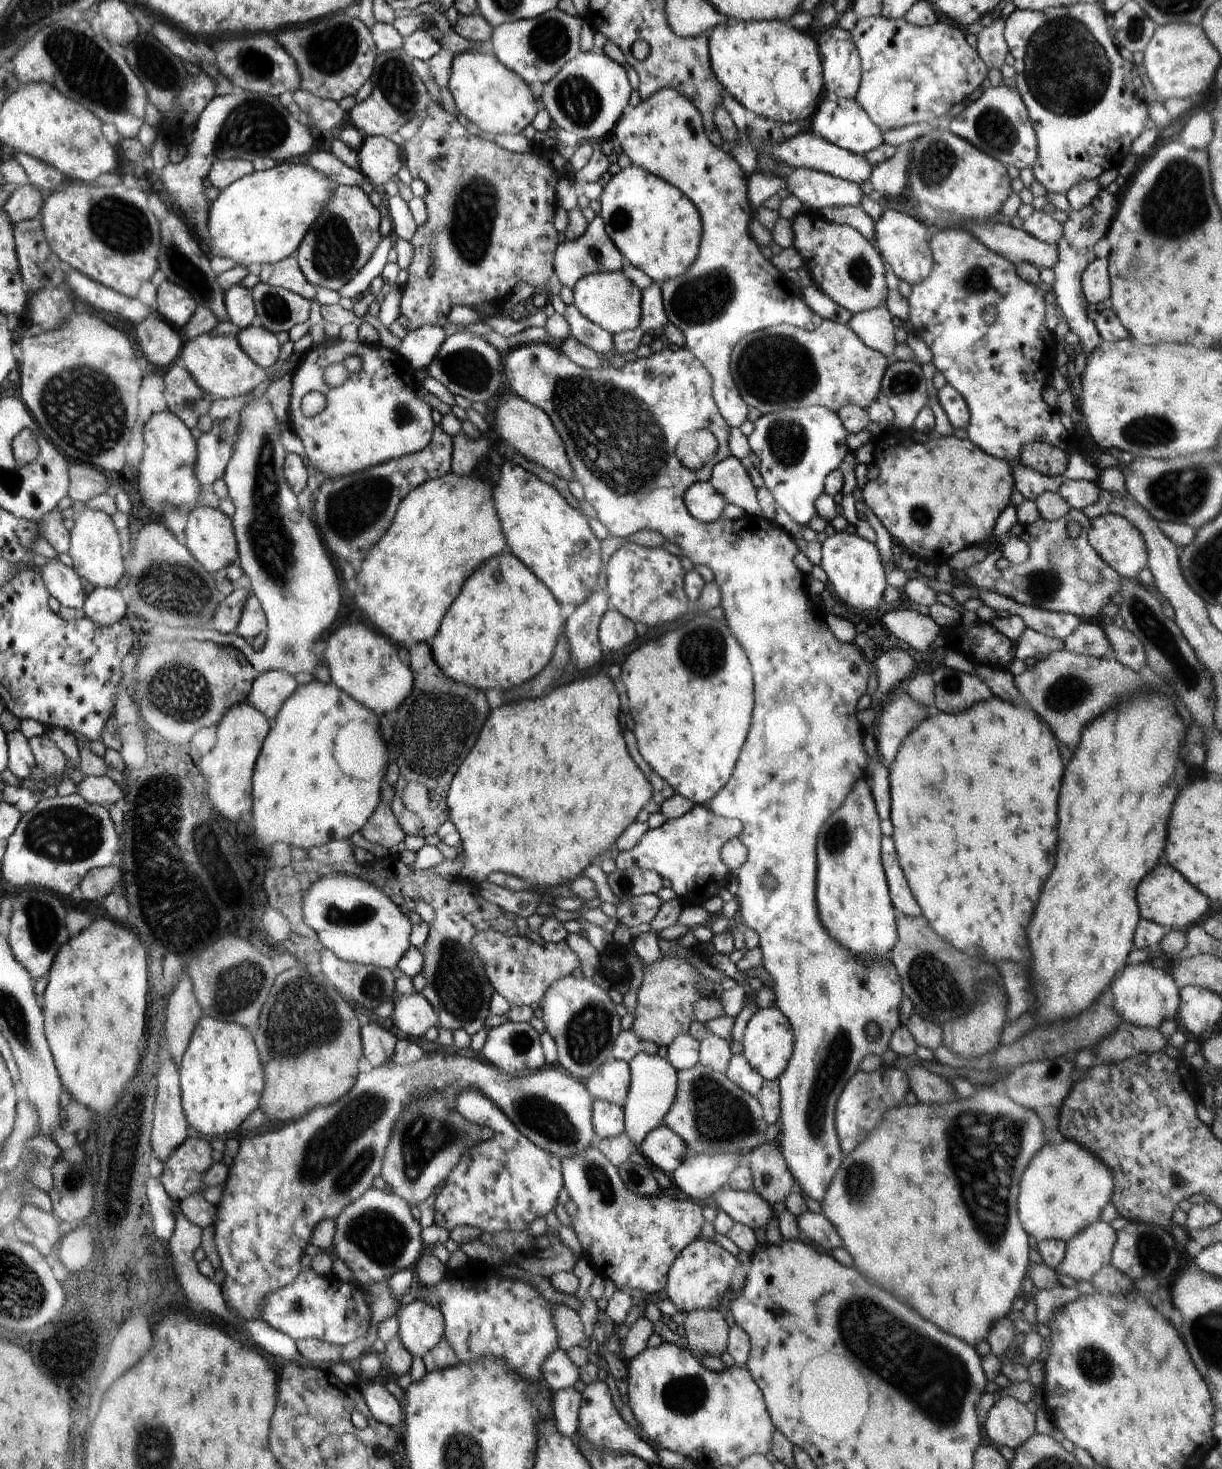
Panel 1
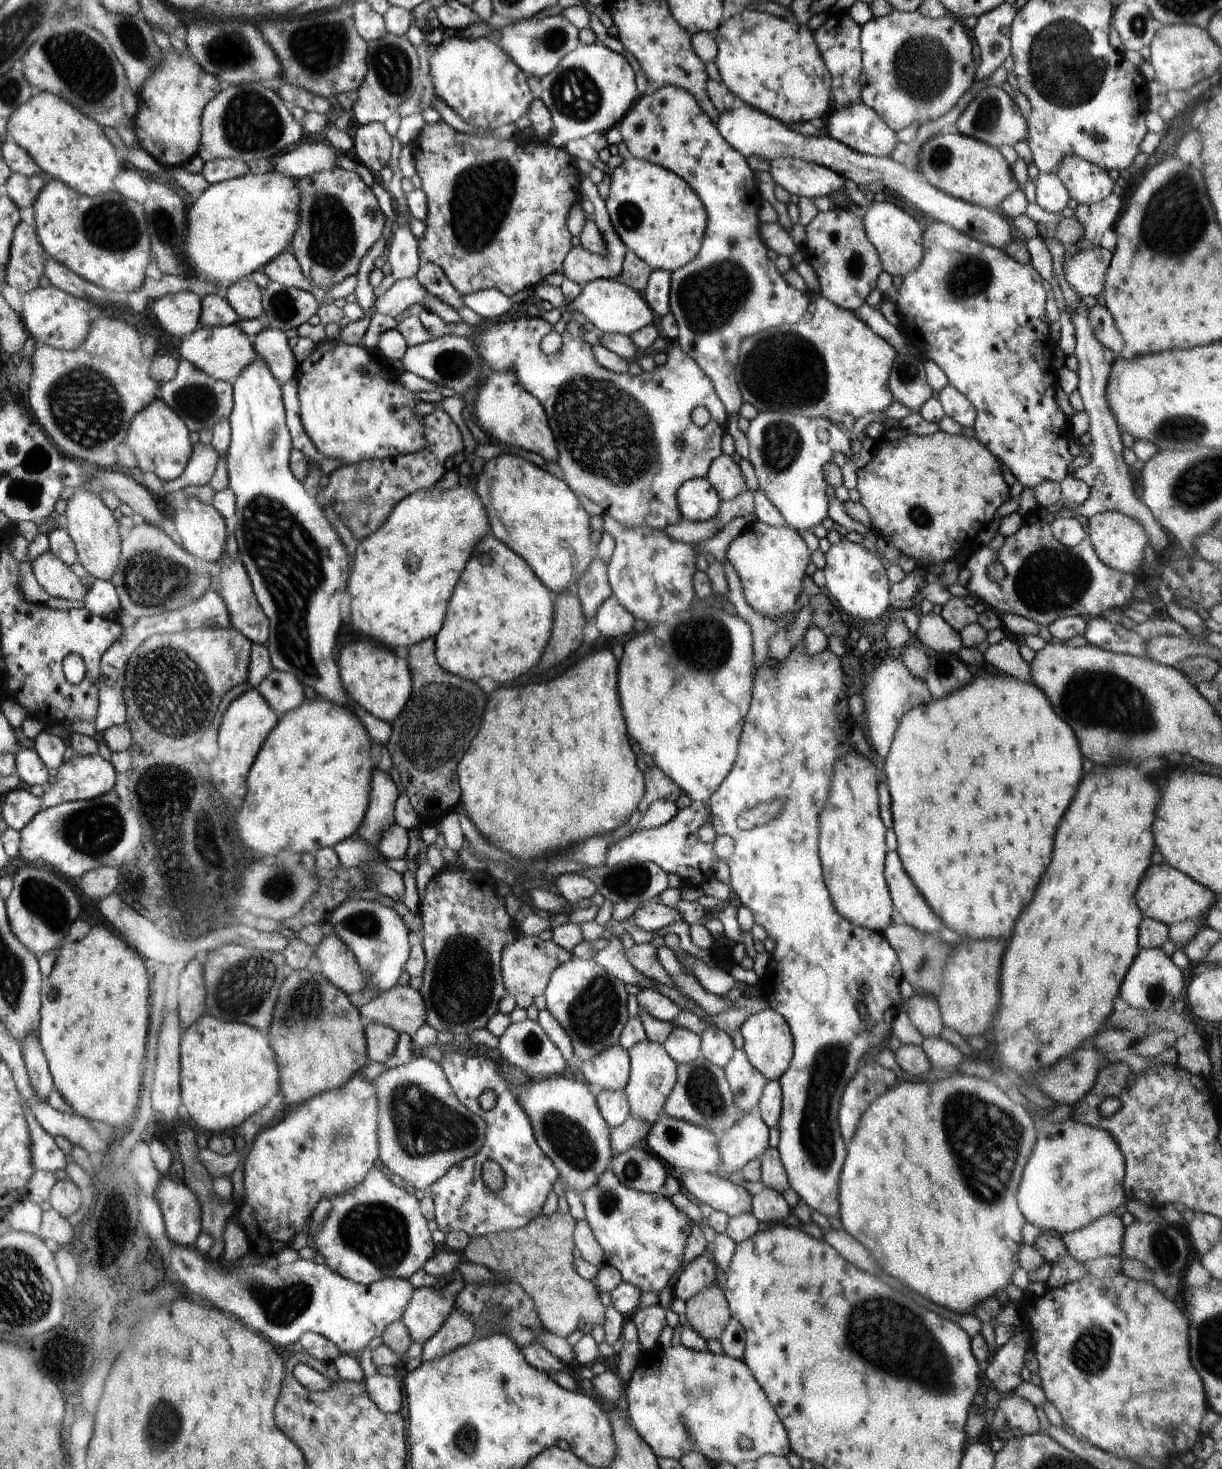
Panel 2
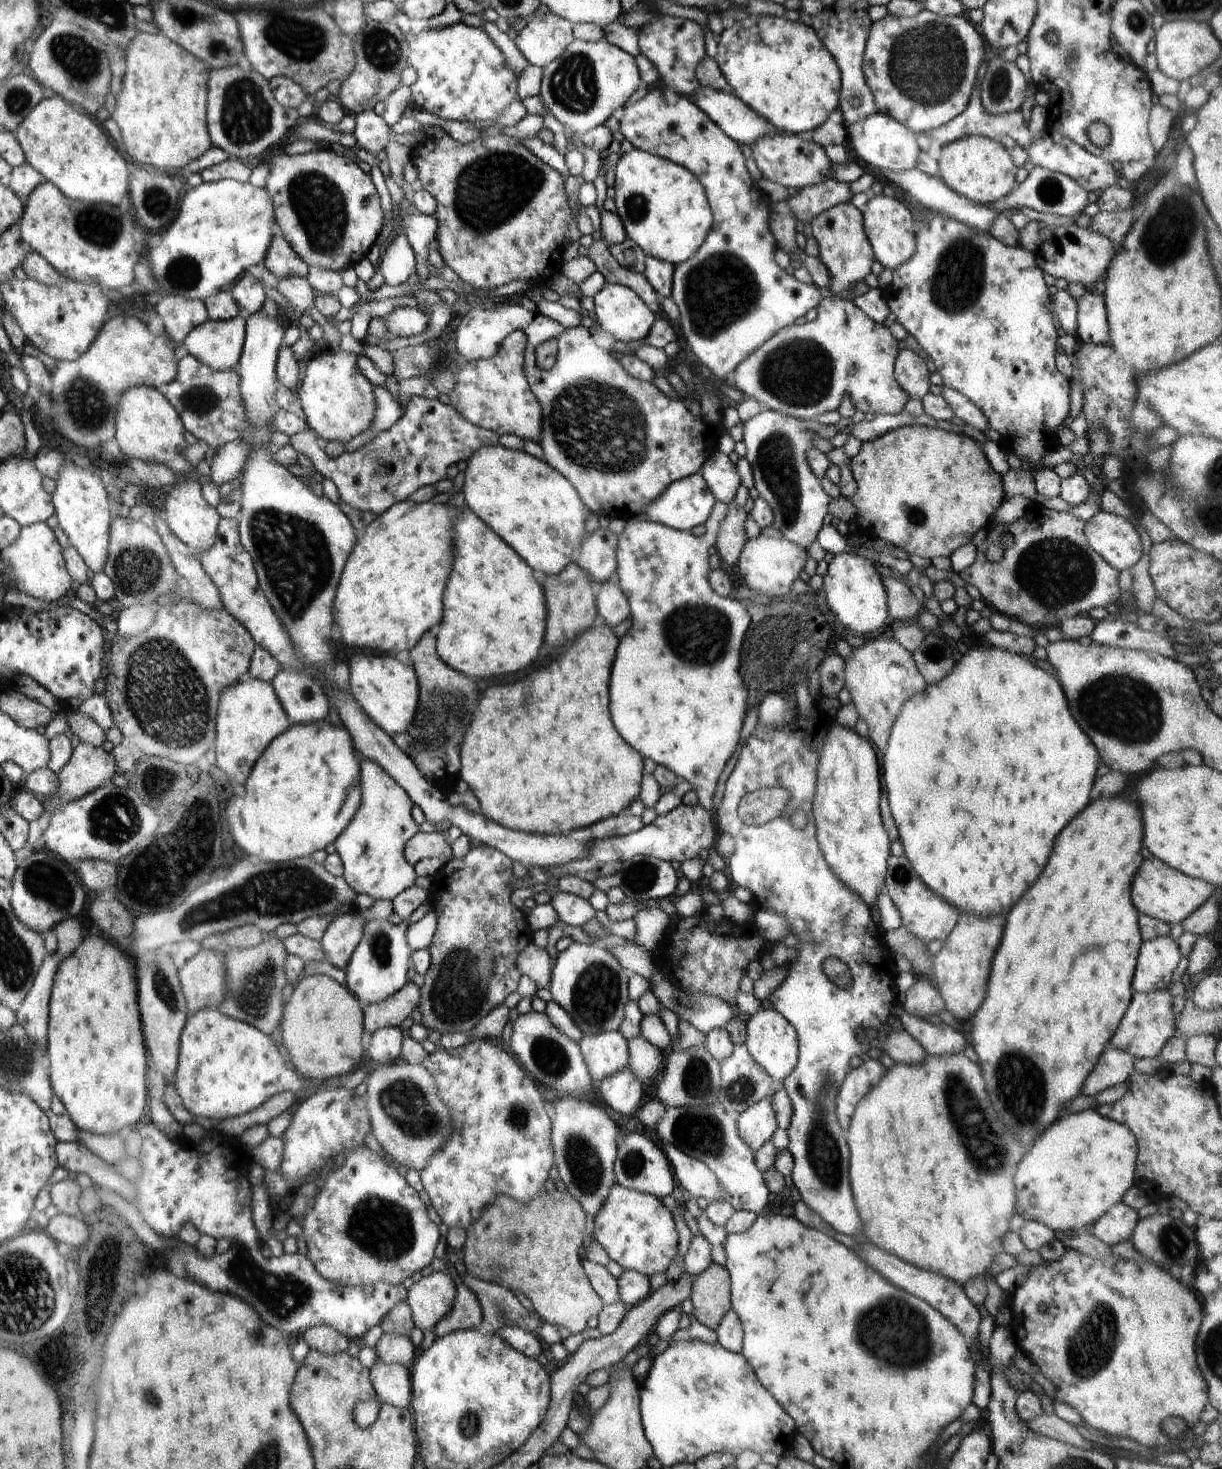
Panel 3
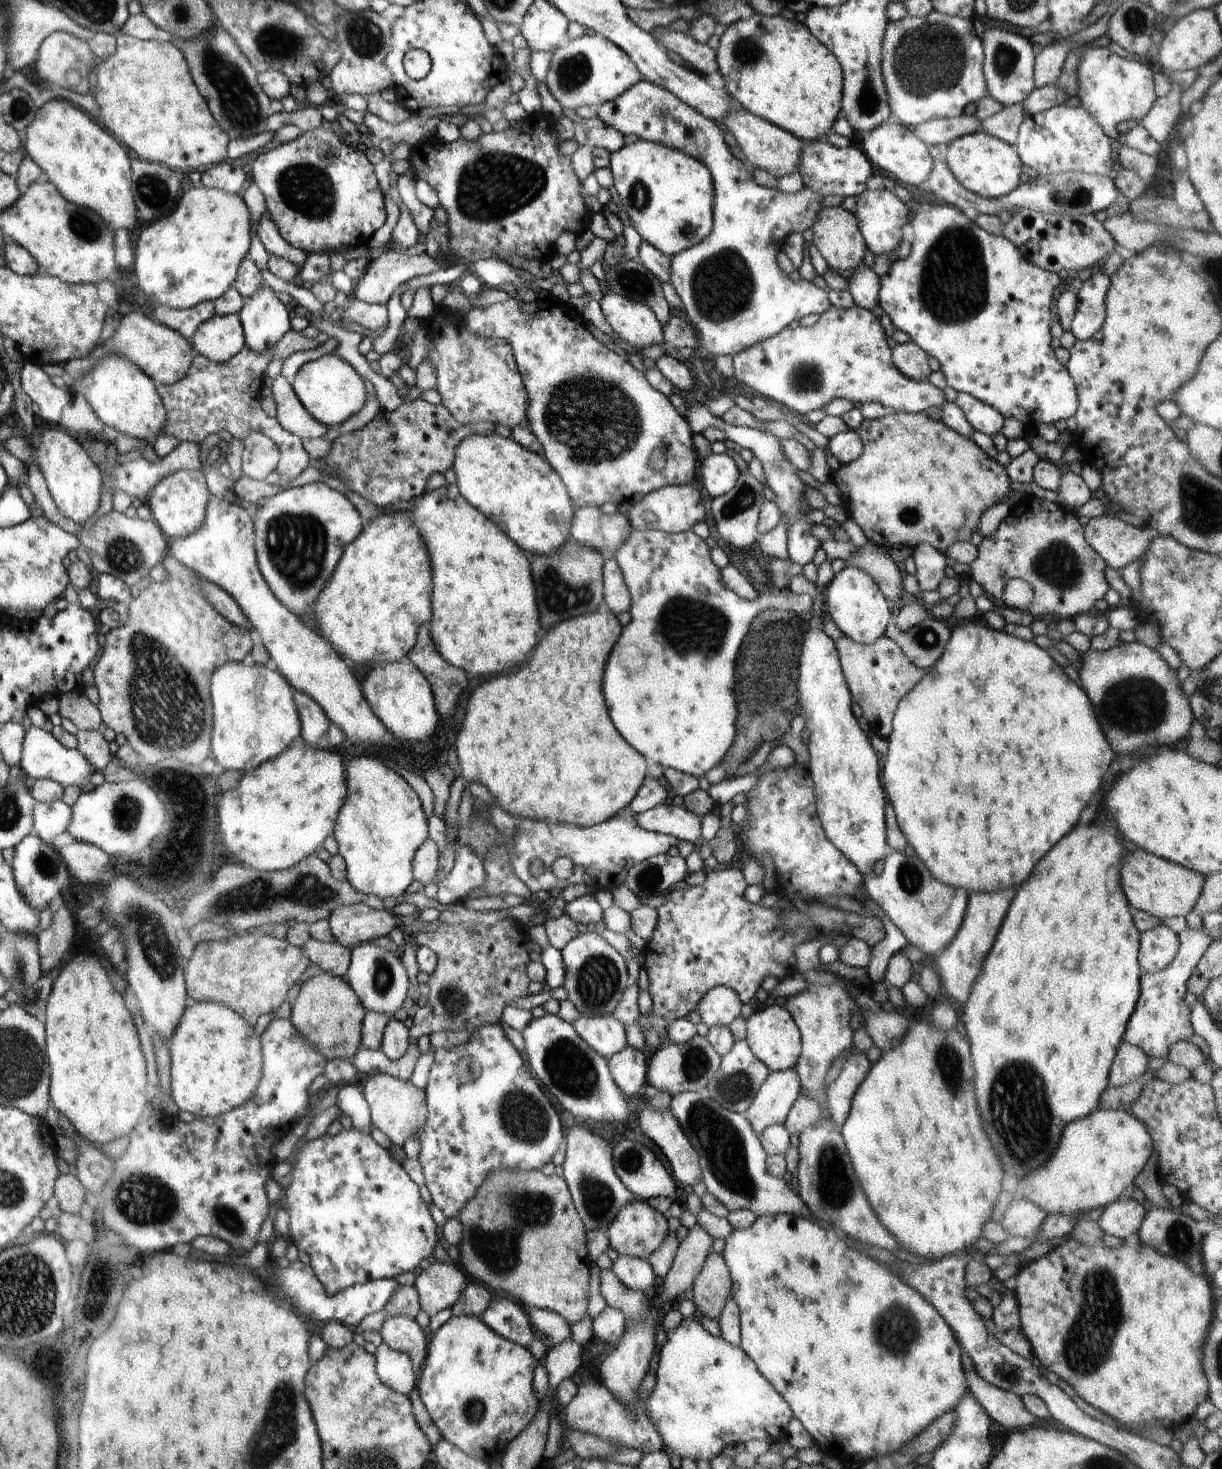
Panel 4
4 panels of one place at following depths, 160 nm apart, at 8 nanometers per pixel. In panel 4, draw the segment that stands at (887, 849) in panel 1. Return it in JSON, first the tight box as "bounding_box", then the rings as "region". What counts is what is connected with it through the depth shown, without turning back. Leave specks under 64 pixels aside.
{"bounding_box":[864,850,968,960],"region":[[[891,850],[884,859],[882,875],[864,877],[865,895],[883,909],[908,943],[920,948],[928,955],[928,960],[932,960],[959,931],[968,906],[968,894],[936,880],[916,856],[909,857]]]}

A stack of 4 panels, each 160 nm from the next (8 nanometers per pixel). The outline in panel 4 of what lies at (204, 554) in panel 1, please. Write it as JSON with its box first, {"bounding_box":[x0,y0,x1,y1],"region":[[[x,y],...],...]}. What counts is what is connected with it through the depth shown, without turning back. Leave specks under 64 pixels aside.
{"bounding_box":[145,469,209,540],"region":[[[182,469],[158,481],[145,503],[151,510],[152,520],[157,523],[166,538],[171,540],[190,536],[204,526],[209,497],[204,473],[201,470]]]}

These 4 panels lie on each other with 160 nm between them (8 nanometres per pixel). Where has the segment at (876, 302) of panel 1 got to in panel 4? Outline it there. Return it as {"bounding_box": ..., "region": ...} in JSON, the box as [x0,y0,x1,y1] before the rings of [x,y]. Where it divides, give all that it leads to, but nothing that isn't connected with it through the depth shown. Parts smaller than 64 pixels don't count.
{"bounding_box":[811,205,867,271],"region":[[[842,205],[824,207],[819,210],[811,228],[814,233],[813,244],[819,250],[828,267],[835,271],[855,270],[863,264],[867,246],[853,212],[844,209]]]}

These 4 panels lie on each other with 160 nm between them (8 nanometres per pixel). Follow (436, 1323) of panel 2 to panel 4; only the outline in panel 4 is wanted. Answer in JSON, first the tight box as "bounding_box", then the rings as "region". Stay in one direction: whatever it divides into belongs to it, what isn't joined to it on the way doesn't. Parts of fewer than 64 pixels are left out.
{"bounding_box":[413,1261,467,1318],"region":[[[436,1261],[418,1274],[413,1285],[418,1291],[420,1311],[432,1318],[452,1308],[467,1284],[462,1270],[454,1266],[454,1262],[451,1265]]]}

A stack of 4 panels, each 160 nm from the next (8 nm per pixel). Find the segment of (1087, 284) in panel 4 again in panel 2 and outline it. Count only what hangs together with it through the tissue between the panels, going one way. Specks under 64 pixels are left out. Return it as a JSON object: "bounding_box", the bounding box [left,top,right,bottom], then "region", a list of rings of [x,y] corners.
{"bounding_box":[1089,302,1125,355],"region":[[[1100,302],[1089,310],[1089,323],[1092,325],[1093,335],[1101,345],[1117,355],[1122,352],[1125,345],[1124,341],[1116,328],[1111,312],[1103,303]]]}

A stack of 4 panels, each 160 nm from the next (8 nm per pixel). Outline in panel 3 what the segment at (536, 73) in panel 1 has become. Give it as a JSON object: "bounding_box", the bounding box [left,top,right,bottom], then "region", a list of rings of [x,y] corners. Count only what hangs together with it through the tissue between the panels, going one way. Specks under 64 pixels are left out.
{"bounding_box":[514,12,575,68],"region":[[[552,12],[527,21],[526,27],[514,39],[514,44],[529,64],[538,68],[556,60],[575,39],[573,24]]]}

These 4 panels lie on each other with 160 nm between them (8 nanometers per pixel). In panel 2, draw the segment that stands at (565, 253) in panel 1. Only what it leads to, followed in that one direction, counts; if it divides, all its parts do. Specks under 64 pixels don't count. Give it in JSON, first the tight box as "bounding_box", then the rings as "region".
{"bounding_box":[561,175,628,285],"region":[[[581,175],[580,181],[581,183],[579,184],[579,188],[585,195],[584,199],[590,201],[593,209],[595,210],[594,214],[592,214],[592,220],[602,237],[602,241],[604,241],[605,254],[597,255],[596,253],[586,250],[581,245],[572,247],[565,256],[561,268],[561,274],[565,275],[565,277],[569,278],[572,282],[580,283],[581,285],[599,278],[616,279],[620,274],[623,260],[628,248],[614,232],[614,227],[612,226],[610,216],[605,205],[605,200],[603,200],[599,195],[598,187],[591,182],[588,176]]]}

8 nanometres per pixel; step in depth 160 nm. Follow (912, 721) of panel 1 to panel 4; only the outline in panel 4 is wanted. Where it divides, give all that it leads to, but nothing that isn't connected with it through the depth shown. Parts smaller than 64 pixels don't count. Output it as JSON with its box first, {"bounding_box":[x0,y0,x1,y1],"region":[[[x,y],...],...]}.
{"bounding_box":[835,635,931,739],"region":[[[844,635],[835,642],[843,678],[853,702],[862,708],[862,714],[872,731],[889,739],[898,703],[927,675],[931,668],[921,669],[906,658],[902,649],[884,635],[874,643],[860,644]]]}

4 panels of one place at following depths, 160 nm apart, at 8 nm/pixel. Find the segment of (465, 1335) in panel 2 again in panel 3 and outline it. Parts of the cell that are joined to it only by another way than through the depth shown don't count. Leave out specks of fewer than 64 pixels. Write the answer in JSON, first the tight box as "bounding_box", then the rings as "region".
{"bounding_box":[435,1268,483,1340],"region":[[[454,1268],[450,1270],[450,1278],[457,1288],[455,1301],[448,1314],[445,1314],[435,1326],[435,1340],[454,1331],[474,1329],[482,1324],[483,1316],[479,1300],[471,1288],[468,1288]]]}

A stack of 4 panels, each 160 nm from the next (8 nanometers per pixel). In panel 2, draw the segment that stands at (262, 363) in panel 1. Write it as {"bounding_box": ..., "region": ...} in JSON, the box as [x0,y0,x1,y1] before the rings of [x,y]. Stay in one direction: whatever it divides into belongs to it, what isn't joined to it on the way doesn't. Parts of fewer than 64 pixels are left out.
{"bounding_box":[252,329,299,385],"region":[[[263,329],[254,336],[252,346],[279,385],[287,383],[297,373],[299,363],[296,361],[293,350],[288,346],[284,331]]]}

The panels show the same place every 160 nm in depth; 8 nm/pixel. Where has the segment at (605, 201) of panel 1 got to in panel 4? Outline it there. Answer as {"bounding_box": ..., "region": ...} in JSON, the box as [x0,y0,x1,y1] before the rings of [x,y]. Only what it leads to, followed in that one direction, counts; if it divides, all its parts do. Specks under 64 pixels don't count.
{"bounding_box":[609,140,715,258],"region":[[[639,140],[611,153],[609,169],[613,174],[612,191],[642,241],[672,258],[710,234],[715,190],[711,172],[699,160],[682,151]]]}

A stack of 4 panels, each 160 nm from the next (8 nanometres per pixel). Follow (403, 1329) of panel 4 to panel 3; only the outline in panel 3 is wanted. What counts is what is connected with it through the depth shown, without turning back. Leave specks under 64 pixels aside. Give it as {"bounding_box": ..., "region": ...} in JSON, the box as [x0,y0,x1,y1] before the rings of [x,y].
{"bounding_box":[375,1333,416,1367],"region":[[[383,1333],[375,1347],[378,1360],[386,1364],[398,1363],[405,1367],[412,1366],[416,1349],[409,1336]]]}

